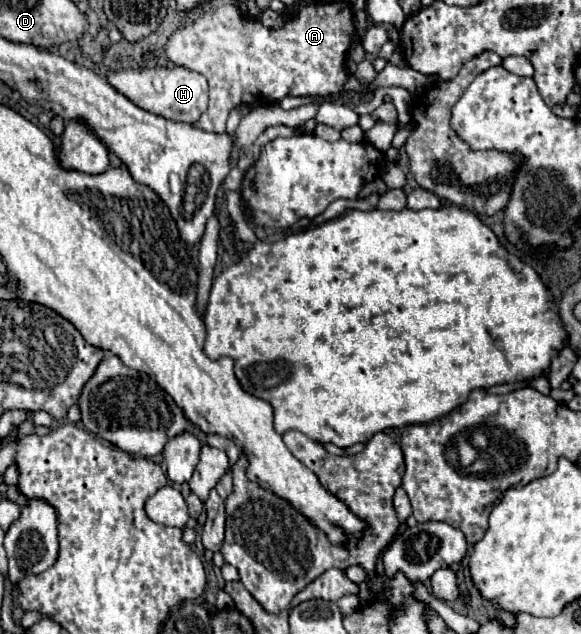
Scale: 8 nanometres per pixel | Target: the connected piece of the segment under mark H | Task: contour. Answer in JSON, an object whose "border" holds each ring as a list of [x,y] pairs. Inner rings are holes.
{"border":[[[152,66],[152,68],[128,68],[128,70],[110,70],[106,74],[108,84],[124,94],[128,100],[132,100],[142,110],[148,110],[156,116],[176,120],[176,122],[196,122],[202,112],[208,108],[208,84],[206,78],[198,72],[192,72],[188,68],[164,68],[164,66]]]}

